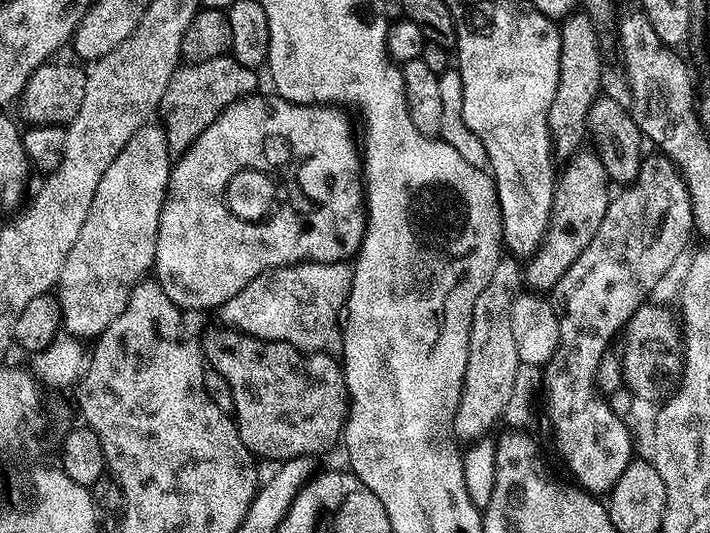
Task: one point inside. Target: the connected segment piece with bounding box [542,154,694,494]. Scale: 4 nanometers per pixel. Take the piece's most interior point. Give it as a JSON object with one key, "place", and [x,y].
{"place":[647,225]}

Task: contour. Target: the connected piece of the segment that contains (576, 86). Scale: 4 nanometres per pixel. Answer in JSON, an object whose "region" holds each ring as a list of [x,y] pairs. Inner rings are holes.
{"region":[[[572,14],[563,21],[560,29],[560,77],[554,102],[548,111],[548,131],[557,157],[568,158],[586,140],[588,112],[601,95],[600,40],[596,37],[597,25],[587,14]]]}

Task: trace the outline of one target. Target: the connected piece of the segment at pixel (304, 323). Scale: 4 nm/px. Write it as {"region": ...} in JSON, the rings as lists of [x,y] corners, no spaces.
{"region":[[[347,263],[285,264],[282,268],[258,274],[258,278],[242,286],[234,298],[221,304],[219,323],[265,342],[277,340],[289,344],[305,354],[340,354],[344,351],[342,313],[351,289],[352,268]]]}

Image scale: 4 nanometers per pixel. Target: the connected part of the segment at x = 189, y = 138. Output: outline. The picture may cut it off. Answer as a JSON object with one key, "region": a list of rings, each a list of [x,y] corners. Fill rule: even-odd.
{"region":[[[231,54],[210,58],[197,64],[185,63],[177,68],[166,86],[166,94],[162,94],[158,109],[159,119],[171,147],[186,150],[199,138],[206,126],[210,126],[220,117],[222,109],[255,93],[256,76],[257,73],[253,69],[242,66]]]}

